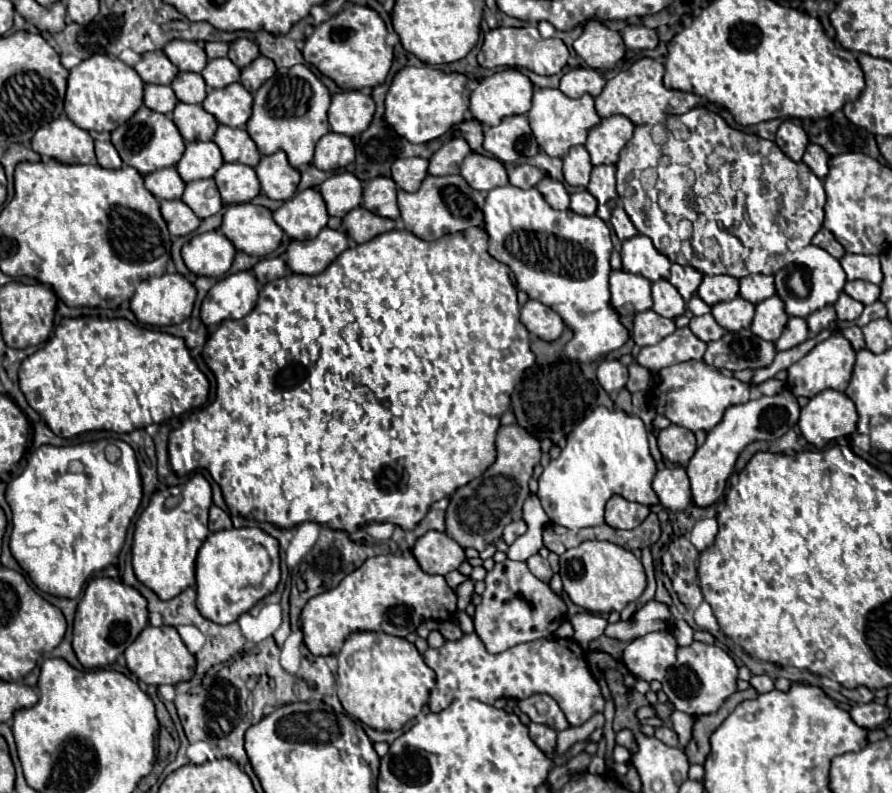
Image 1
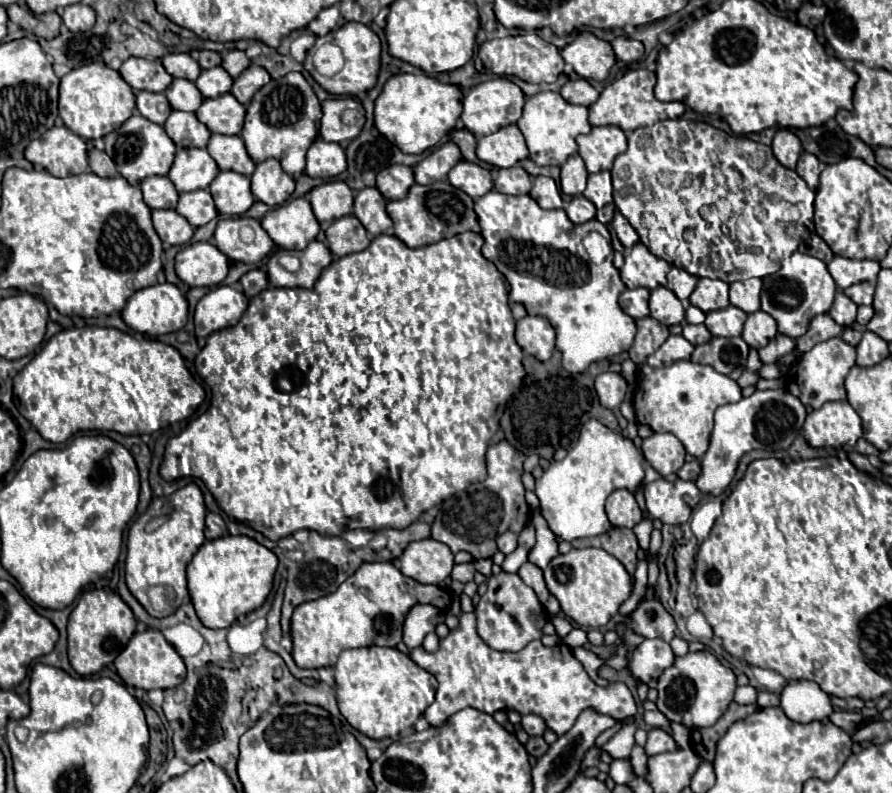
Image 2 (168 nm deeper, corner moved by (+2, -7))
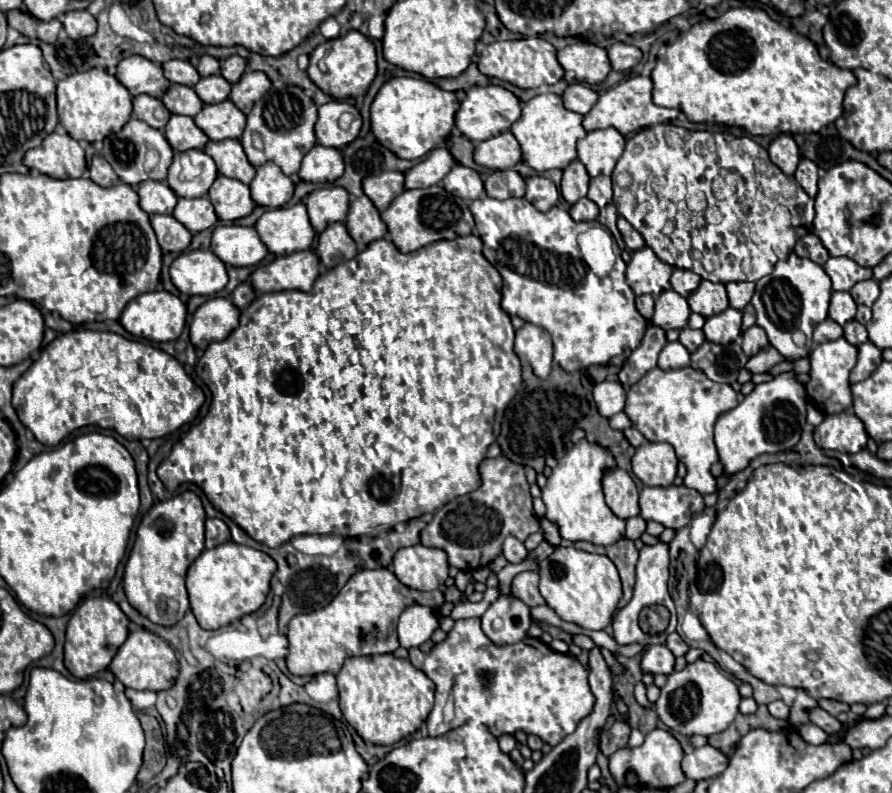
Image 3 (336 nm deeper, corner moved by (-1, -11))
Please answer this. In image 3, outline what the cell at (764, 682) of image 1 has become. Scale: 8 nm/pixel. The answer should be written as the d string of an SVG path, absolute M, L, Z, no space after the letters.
M782 700L768 704L768 710L774 718L780 718L780 720L788 720L788 716L790 716L790 706L786 706Z

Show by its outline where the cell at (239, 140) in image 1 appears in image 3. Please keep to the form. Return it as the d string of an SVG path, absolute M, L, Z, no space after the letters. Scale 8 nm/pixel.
M210 140L206 144L204 152L212 156L212 160L216 162L218 172L222 176L236 178L244 184L252 182L252 178L256 174L256 168L248 162L240 140L220 140L220 142Z

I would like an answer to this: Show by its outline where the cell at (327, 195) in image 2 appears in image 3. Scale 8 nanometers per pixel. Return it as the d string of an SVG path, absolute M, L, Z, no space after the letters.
M340 186L320 188L308 194L308 216L316 232L322 232L334 222L344 222L348 216L348 192Z

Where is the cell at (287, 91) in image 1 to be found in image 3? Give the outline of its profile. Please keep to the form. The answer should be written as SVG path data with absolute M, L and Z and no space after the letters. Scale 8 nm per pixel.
M272 86L264 98L260 98L250 114L248 124L242 134L242 148L252 166L262 166L274 162L282 168L286 176L296 174L306 152L316 144L314 124L318 118L318 108L298 86Z

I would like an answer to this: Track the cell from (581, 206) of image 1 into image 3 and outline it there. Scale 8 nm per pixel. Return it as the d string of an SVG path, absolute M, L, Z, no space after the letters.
M582 198L570 206L570 216L576 222L592 222L598 218L598 206L590 198Z

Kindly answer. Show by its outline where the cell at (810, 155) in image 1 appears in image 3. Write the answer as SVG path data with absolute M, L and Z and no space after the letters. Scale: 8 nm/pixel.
M802 158L796 172L794 172L794 178L810 198L816 196L816 192L818 192L818 166L812 160Z

